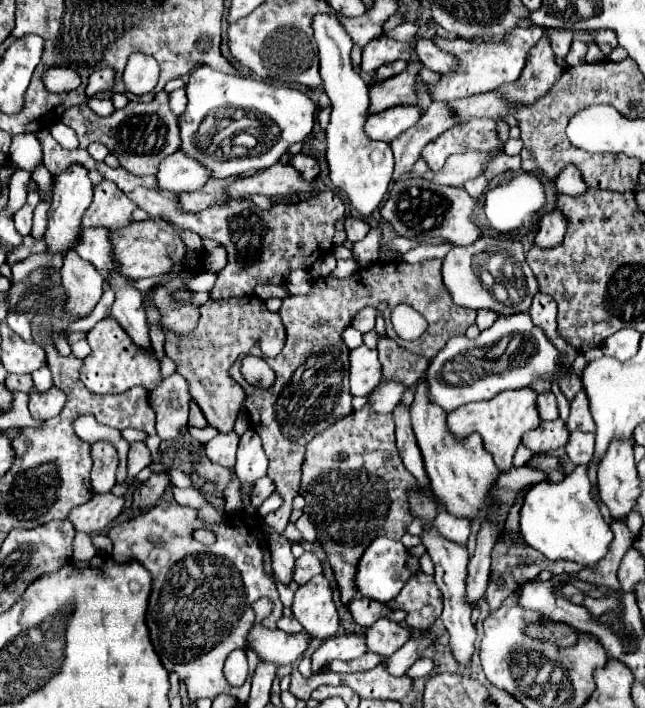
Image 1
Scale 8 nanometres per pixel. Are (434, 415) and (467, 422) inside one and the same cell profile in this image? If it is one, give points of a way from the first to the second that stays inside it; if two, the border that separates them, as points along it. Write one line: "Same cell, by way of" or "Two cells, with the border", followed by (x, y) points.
Two cells, with the border (448, 413), (446, 420), (449, 431), (452, 431), (453, 435), (464, 437), (477, 432), (481, 436), (484, 448), (491, 454)

